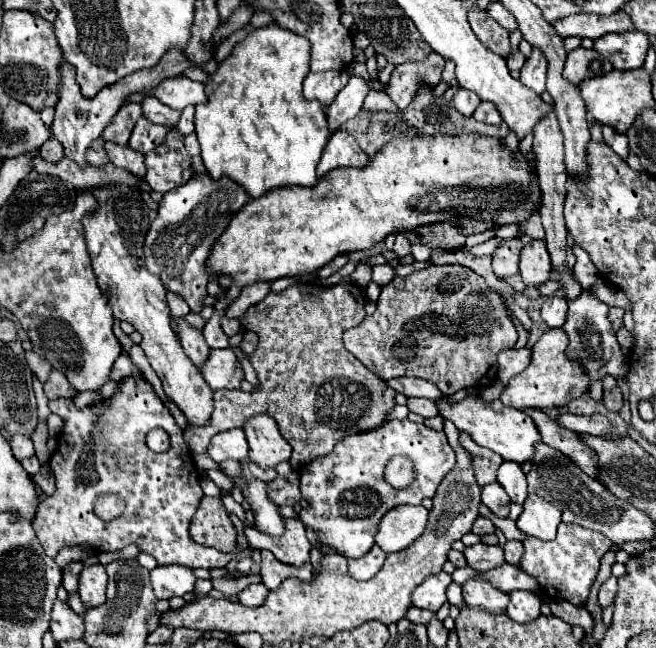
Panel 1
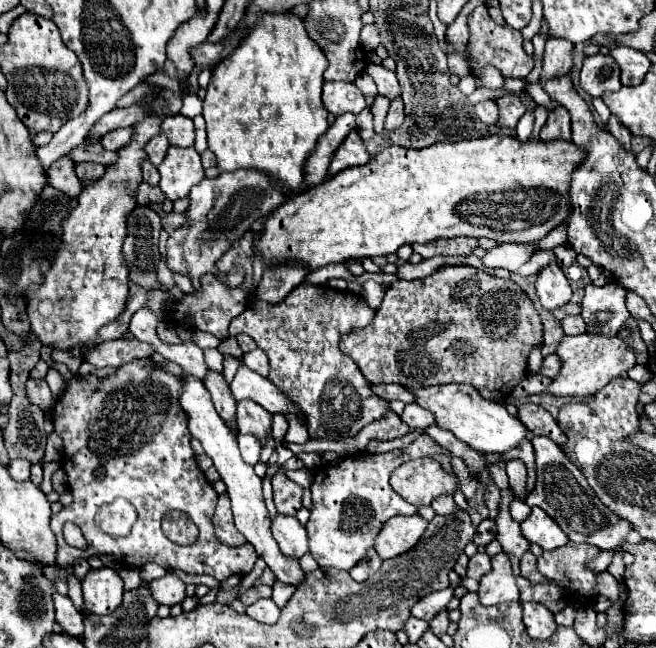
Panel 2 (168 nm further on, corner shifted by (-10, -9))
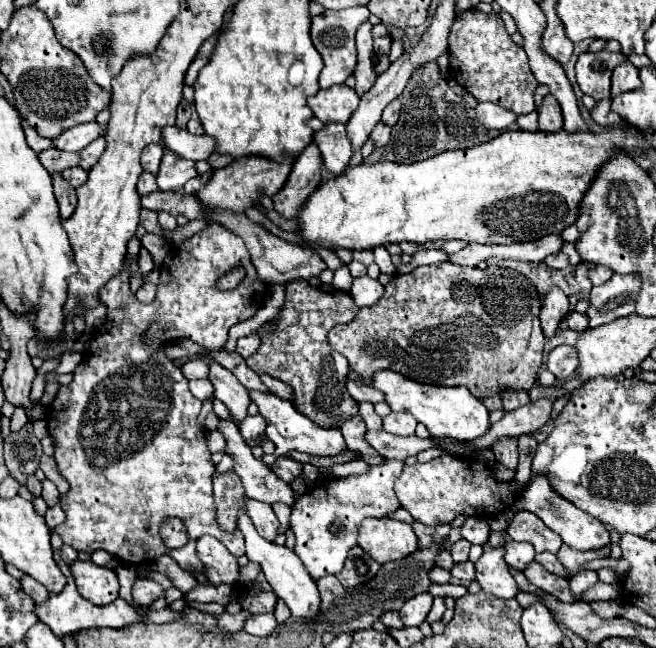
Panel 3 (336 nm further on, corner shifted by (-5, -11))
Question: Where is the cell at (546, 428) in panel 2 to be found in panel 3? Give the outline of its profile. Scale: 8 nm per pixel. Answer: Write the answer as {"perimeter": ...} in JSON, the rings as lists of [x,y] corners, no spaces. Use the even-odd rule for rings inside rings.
{"perimeter":[[[501,388],[501,400],[503,400],[503,408],[505,410],[517,410],[525,404],[529,404],[529,396],[525,390],[515,390],[515,388]]]}

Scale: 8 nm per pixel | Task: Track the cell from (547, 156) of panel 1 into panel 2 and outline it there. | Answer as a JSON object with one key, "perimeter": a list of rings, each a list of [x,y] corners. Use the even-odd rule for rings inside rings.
{"perimeter":[[[558,106],[548,114],[548,120],[540,130],[540,140],[570,140],[570,112],[564,106]]]}

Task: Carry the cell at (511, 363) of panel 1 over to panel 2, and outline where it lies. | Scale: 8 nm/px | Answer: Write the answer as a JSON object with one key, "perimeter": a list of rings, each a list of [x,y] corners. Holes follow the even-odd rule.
{"perimeter":[[[550,354],[544,358],[542,362],[542,368],[540,368],[540,376],[548,376],[548,378],[554,378],[560,370],[560,362],[558,362],[558,356],[556,354]]]}

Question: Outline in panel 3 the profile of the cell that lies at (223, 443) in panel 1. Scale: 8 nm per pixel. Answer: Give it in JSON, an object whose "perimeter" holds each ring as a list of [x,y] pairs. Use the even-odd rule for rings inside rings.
{"perimeter":[[[257,414],[257,416],[247,416],[247,418],[241,422],[239,432],[241,432],[241,436],[243,436],[245,440],[257,438],[261,432],[265,432],[265,420],[263,420],[263,416],[261,416],[261,414]]]}

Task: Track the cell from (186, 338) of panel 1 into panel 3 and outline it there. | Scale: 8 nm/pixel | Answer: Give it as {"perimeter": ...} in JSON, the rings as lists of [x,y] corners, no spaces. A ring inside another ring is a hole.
{"perimeter":[[[221,420],[219,432],[223,432],[227,438],[225,452],[233,456],[233,462],[235,462],[233,470],[239,474],[239,478],[245,486],[245,494],[249,498],[255,498],[265,504],[275,504],[275,502],[283,502],[287,506],[295,504],[293,490],[289,488],[289,484],[281,482],[271,472],[269,466],[265,466],[263,462],[253,458],[251,448],[245,444],[245,440],[239,434],[239,428],[235,424]]]}

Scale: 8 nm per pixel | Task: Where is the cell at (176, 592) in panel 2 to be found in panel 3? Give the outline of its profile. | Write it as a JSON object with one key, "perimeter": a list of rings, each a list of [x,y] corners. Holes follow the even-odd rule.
{"perimeter":[[[137,578],[133,584],[133,590],[131,590],[135,604],[141,604],[141,606],[151,606],[153,600],[157,600],[161,596],[161,592],[163,592],[163,588],[149,578]]]}

